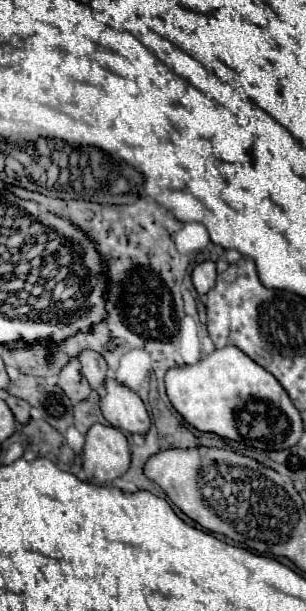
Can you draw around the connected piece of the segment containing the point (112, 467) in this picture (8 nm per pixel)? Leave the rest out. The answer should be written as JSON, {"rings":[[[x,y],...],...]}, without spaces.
{"rings":[[[95,423],[85,437],[83,471],[87,481],[105,485],[125,475],[129,469],[129,445],[121,431]]]}

